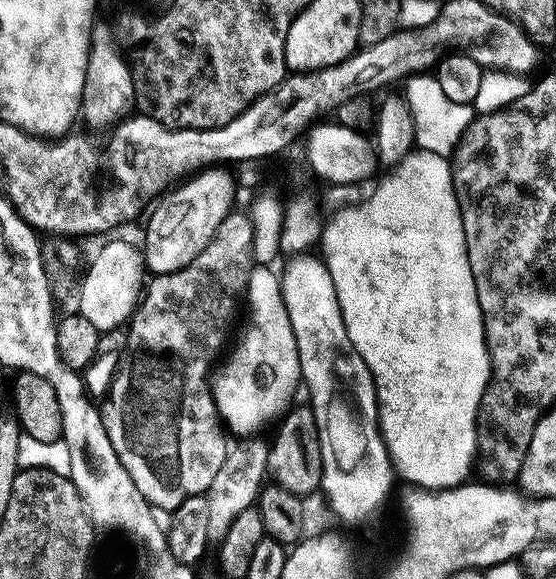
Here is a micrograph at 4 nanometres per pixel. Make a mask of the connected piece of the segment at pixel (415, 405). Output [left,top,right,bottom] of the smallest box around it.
[320,150,490,490]

